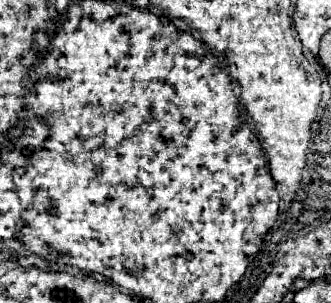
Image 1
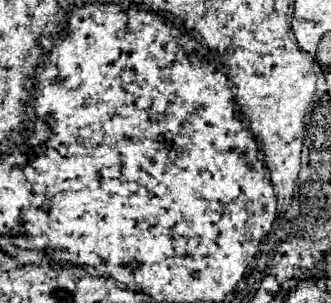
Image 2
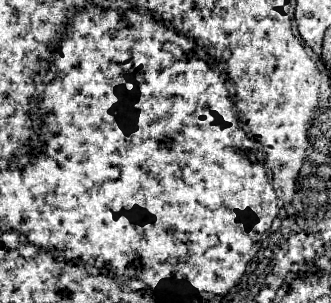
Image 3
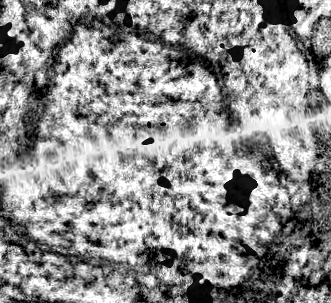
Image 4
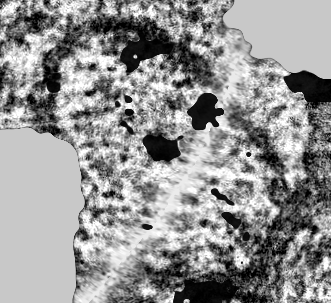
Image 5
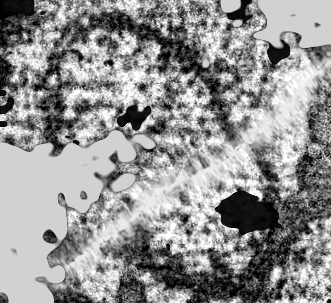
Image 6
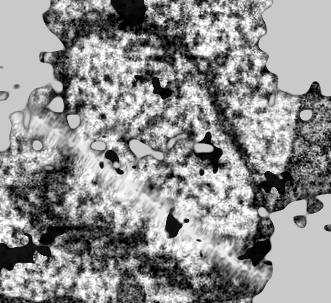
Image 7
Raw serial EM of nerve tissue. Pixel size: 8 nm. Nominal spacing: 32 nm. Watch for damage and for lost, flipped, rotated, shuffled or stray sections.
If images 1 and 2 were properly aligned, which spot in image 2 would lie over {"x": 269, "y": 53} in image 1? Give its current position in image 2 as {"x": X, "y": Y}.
{"x": 267, "y": 54}

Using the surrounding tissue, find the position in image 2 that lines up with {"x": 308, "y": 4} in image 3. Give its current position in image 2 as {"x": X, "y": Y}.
{"x": 305, "y": 9}

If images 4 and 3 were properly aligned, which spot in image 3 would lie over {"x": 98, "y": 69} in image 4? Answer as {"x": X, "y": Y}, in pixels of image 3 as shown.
{"x": 104, "y": 62}

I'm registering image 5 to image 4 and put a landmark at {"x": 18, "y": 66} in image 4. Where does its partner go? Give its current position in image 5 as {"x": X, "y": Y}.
{"x": 9, "y": 85}

